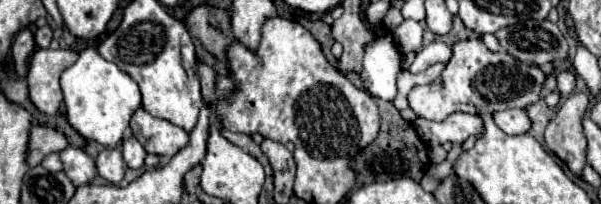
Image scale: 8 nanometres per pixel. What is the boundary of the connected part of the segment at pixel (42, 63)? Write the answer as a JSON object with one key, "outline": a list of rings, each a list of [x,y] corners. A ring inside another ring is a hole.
{"outline":[[[39,49],[29,57],[29,99],[41,113],[57,113],[59,105],[63,103],[59,75],[75,61],[77,53],[71,49]]]}

